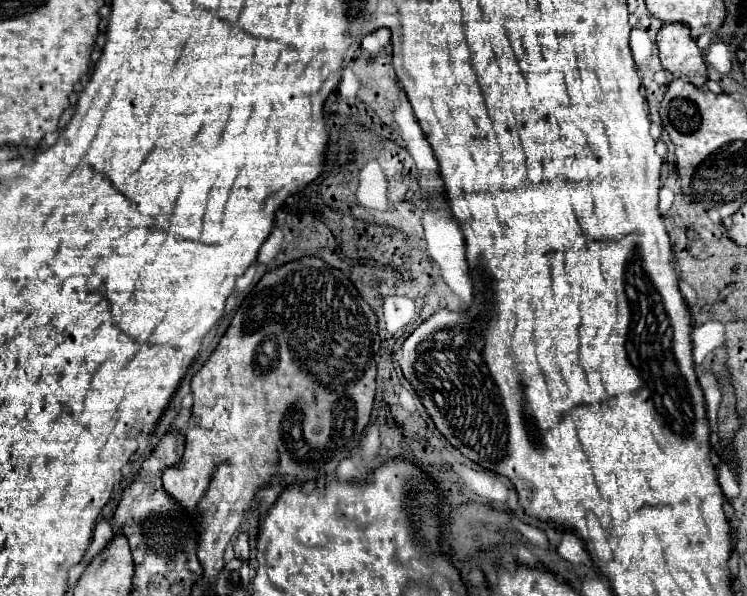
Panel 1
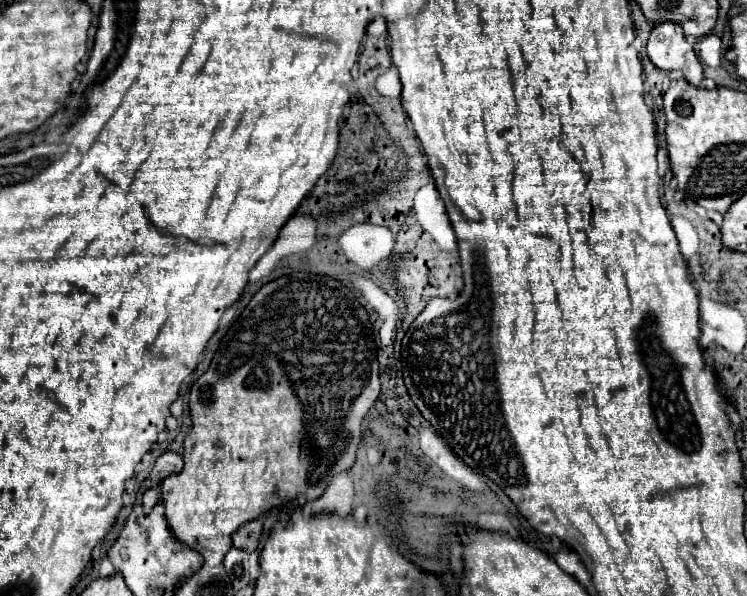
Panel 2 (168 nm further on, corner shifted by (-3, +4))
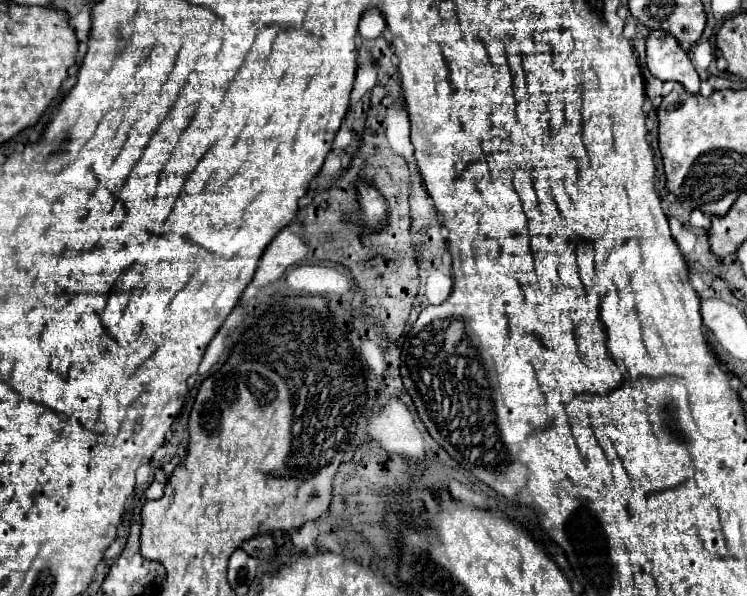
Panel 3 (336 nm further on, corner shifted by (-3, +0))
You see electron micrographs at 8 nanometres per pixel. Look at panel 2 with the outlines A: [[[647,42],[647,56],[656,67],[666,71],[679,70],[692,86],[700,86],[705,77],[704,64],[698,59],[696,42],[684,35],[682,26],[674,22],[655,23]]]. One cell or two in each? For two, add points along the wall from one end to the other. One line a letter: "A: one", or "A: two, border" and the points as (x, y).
A: one

